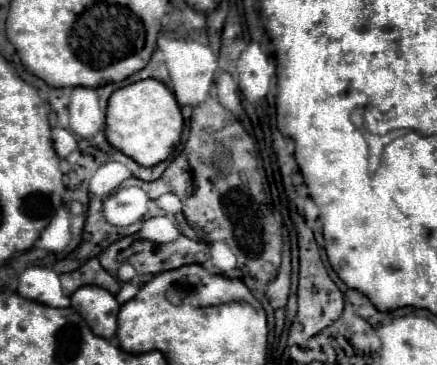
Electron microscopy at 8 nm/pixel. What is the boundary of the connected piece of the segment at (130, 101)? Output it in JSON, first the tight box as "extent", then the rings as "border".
{"extent":[106,78,184,166],"border":[[[148,78],[132,82],[128,86],[114,90],[112,96],[108,98],[106,140],[116,150],[130,156],[142,166],[156,166],[164,162],[180,142],[182,126],[184,120],[180,114],[180,106],[172,90],[166,88],[160,80]]]}

